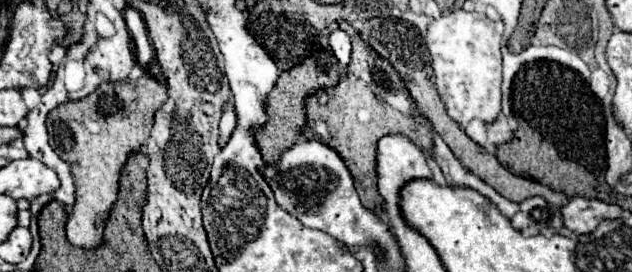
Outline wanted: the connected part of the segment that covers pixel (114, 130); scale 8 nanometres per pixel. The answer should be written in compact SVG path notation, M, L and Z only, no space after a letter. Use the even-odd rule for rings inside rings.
M143 75L137 85L103 83L93 95L63 103L49 113L49 143L59 157L71 163L77 185L77 203L67 221L67 239L71 245L95 249L103 243L103 227L119 195L119 175L129 155L145 149L153 117L165 101L165 87L153 77ZM69 137L73 143L69 143Z

